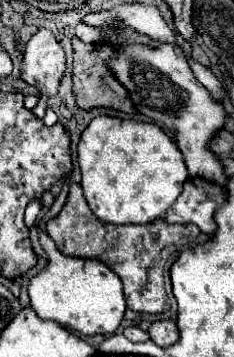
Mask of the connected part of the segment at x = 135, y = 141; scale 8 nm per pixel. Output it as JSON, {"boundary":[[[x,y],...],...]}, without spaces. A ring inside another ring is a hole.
{"boundary":[[[96,116],[80,136],[82,188],[94,216],[110,224],[148,224],[180,196],[188,178],[184,156],[160,126],[114,116]]]}

